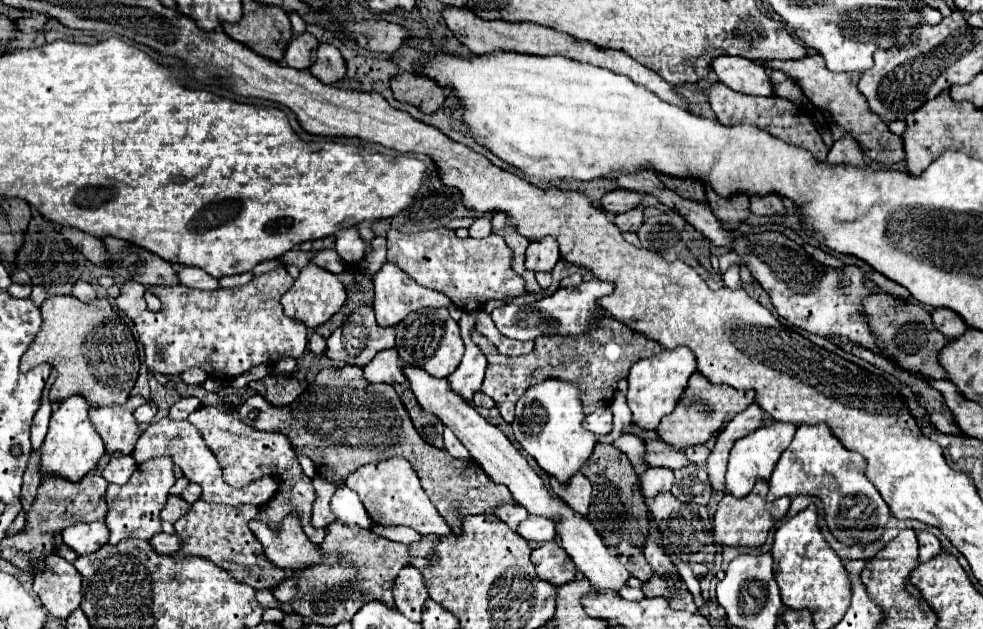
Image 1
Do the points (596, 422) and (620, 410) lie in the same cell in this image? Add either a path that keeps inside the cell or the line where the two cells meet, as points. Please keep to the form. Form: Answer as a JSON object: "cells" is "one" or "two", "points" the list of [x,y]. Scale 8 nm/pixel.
{"cells":"two","points":[[597,436],[604,436],[606,434],[609,434],[613,429],[613,414],[609,406]]}

